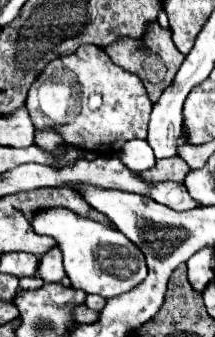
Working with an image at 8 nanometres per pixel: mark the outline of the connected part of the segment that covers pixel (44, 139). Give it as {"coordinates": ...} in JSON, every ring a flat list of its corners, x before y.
{"coordinates":[[36,130,36,140,34,142,48,152,58,152,58,148,64,146,60,136,56,136,56,132,52,132,52,130,48,130,48,132,38,132]]}

